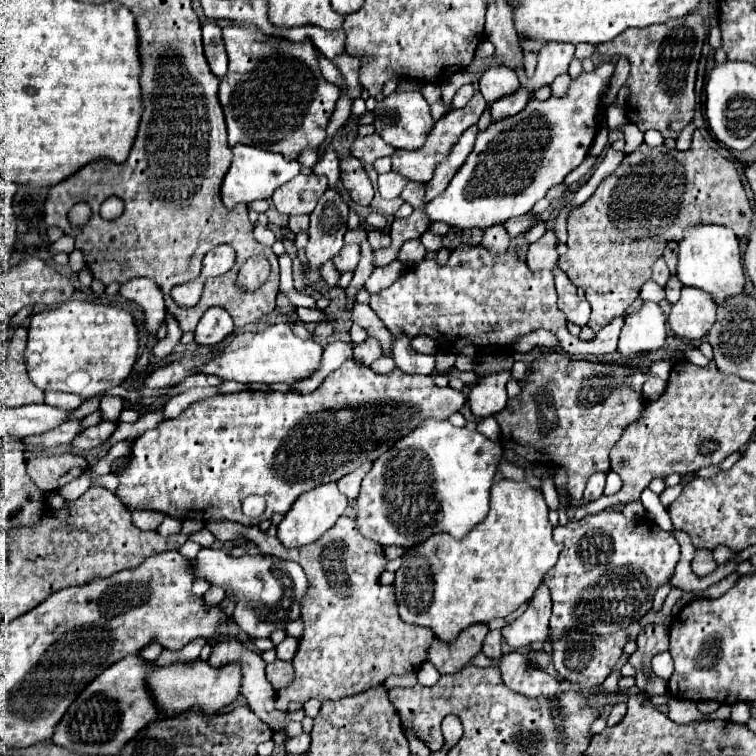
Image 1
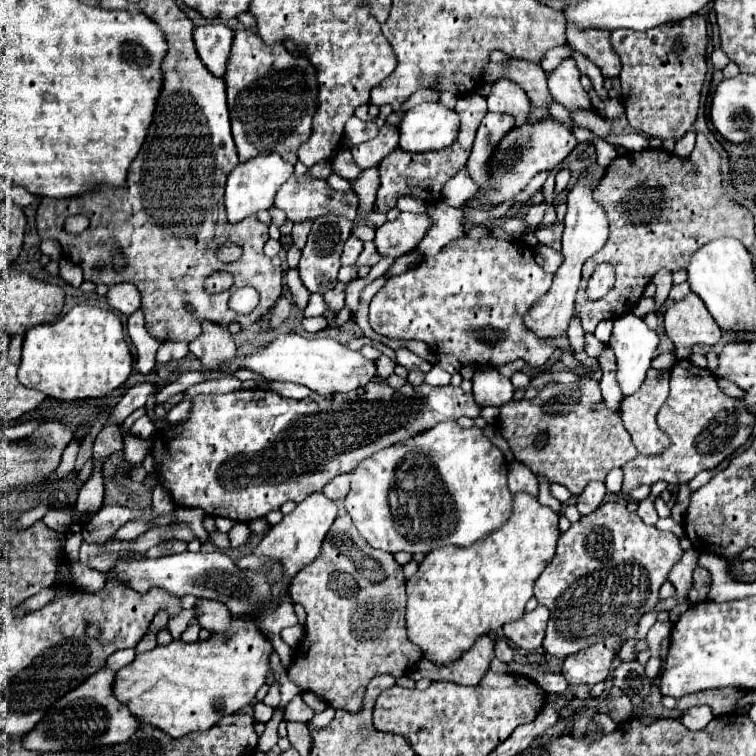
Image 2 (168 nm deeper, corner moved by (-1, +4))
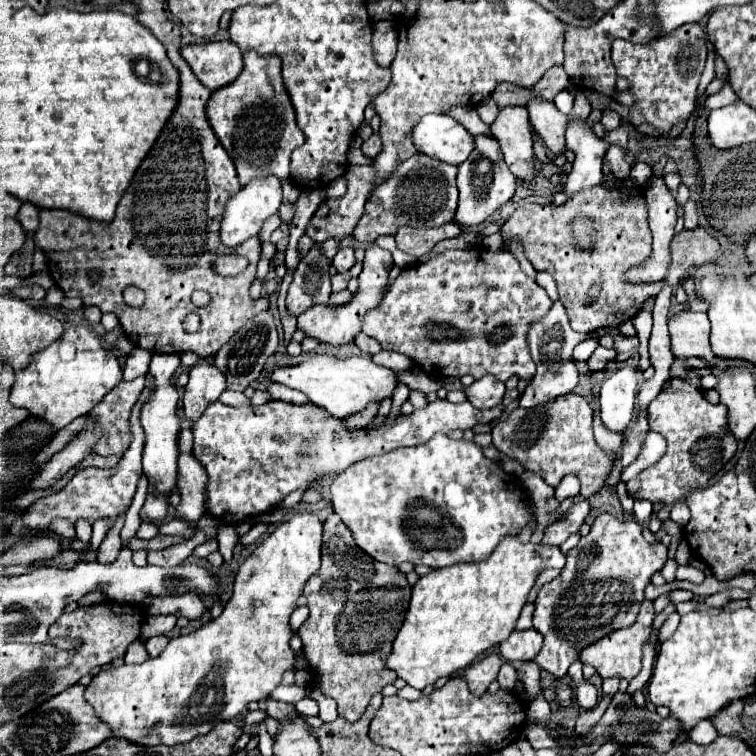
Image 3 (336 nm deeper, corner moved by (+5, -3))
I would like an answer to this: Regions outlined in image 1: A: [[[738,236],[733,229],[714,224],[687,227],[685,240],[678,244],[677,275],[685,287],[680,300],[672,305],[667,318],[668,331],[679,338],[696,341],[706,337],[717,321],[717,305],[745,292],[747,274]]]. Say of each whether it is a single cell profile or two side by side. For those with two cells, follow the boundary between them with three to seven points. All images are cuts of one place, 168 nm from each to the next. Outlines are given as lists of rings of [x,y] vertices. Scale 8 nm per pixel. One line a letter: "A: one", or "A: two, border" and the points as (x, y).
A: two, border (685, 286), (694, 286), (703, 290), (716, 305)

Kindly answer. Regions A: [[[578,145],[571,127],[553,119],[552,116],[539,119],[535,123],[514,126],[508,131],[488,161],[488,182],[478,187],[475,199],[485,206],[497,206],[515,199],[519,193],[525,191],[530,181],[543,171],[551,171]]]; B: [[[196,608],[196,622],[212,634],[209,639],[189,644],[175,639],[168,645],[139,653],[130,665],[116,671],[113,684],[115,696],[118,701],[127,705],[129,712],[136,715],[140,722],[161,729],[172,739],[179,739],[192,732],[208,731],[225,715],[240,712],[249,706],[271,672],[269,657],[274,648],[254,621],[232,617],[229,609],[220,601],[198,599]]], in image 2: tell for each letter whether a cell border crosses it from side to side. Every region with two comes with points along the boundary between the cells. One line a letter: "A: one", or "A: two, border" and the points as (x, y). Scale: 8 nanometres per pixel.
A: one
B: two, border (234, 618), (226, 636), (212, 634)

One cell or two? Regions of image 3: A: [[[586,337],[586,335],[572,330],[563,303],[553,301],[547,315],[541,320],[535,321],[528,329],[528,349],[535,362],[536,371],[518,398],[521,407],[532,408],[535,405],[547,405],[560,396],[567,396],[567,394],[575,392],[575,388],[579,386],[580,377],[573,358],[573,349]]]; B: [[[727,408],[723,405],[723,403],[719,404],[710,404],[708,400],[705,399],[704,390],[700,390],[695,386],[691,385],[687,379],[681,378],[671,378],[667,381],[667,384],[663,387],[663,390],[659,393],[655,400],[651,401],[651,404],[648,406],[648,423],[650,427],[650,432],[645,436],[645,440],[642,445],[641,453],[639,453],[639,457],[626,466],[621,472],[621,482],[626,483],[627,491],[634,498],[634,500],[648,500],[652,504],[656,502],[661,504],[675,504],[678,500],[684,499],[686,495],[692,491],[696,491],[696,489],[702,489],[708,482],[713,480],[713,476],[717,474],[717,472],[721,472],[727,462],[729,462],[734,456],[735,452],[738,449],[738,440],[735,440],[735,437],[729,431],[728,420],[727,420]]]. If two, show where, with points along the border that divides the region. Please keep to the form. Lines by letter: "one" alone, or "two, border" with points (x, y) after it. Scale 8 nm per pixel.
A: one
B: two, border (650, 431), (660, 434), (664, 439), (664, 453), (654, 464), (645, 467), (626, 483)

